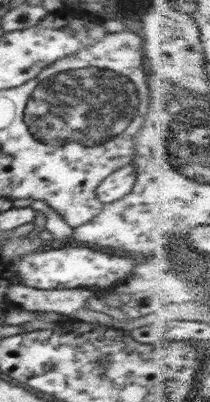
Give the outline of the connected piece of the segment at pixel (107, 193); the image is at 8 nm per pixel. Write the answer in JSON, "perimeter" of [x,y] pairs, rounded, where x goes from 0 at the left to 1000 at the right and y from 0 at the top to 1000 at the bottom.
{"perimeter":[[[633,408],[567,418],[462,463],[462,495],[486,505],[576,498],[624,480],[648,455],[648,423]]]}

